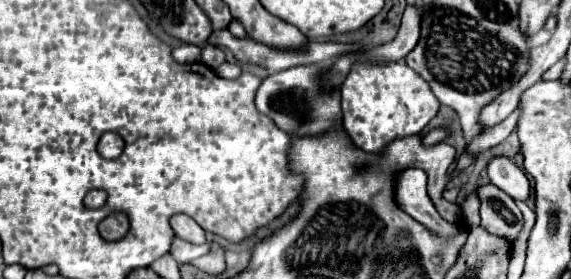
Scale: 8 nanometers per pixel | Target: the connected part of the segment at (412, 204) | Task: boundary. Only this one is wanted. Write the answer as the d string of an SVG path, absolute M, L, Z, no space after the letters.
M410 168L398 176L396 202L414 220L430 228L430 232L434 232L436 236L442 236L442 240L446 240L446 236L454 236L454 228L458 228L458 224L442 220L440 214L436 212L434 204L430 202L426 194L426 172L424 170Z

